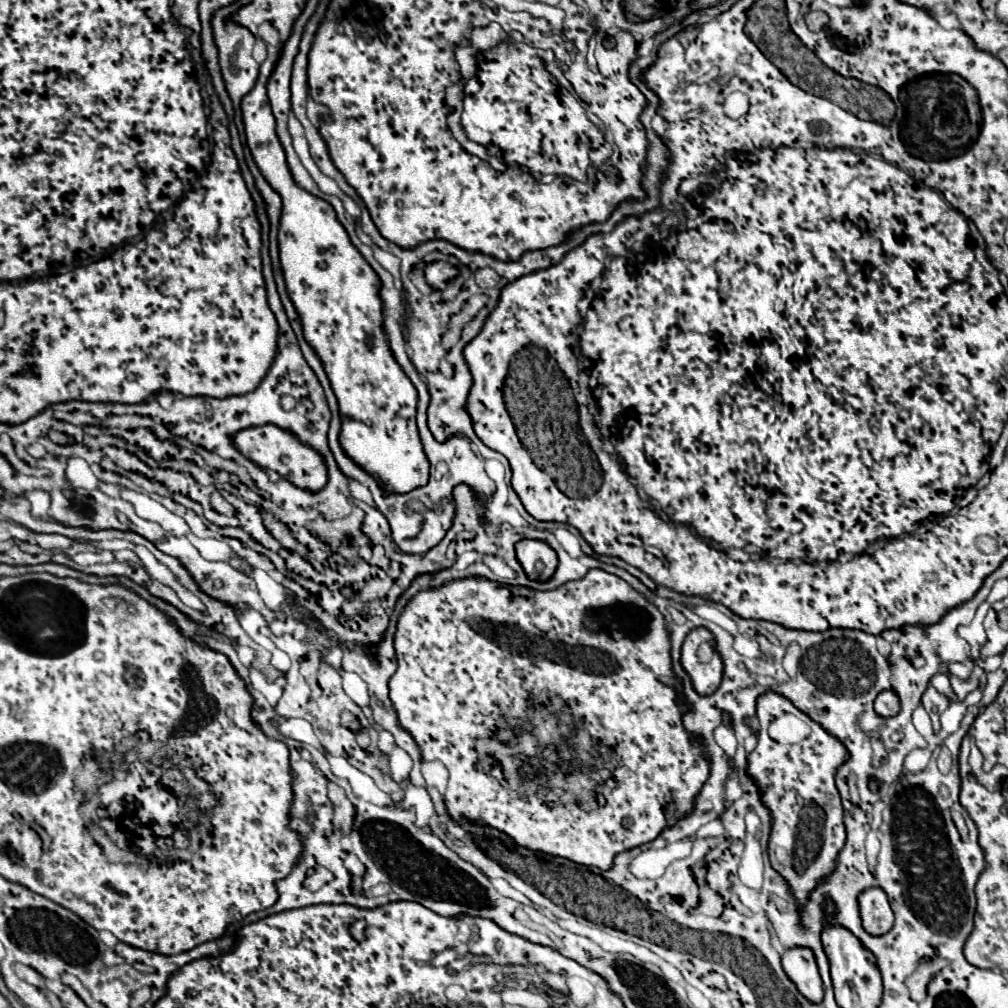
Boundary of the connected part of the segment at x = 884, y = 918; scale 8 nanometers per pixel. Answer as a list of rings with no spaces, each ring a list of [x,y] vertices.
[[[870,887],[870,889],[862,891],[858,897],[858,903],[860,903],[862,927],[866,929],[866,933],[878,937],[892,929],[894,913],[892,913],[886,893],[882,889]]]

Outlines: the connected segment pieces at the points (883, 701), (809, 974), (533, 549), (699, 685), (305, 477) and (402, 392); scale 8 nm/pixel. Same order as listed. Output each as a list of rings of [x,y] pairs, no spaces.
[[[882,691],[874,701],[874,709],[880,717],[894,717],[900,711],[898,695],[894,691]]]
[[[786,949],[782,953],[782,967],[788,979],[798,987],[798,991],[812,1003],[820,1003],[824,993],[822,993],[822,979],[818,973],[816,959],[810,949]]]
[[[522,539],[516,545],[516,559],[526,571],[528,579],[536,581],[548,581],[548,577],[554,575],[558,557],[552,547],[548,547],[544,541],[532,541],[532,539]]]
[[[698,627],[688,633],[680,663],[684,671],[690,675],[692,687],[700,695],[712,695],[722,681],[722,659],[714,649],[714,637],[708,629]]]
[[[260,425],[260,427],[242,429],[240,433],[236,433],[232,437],[232,443],[246,459],[256,463],[260,469],[264,469],[264,471],[272,469],[272,471],[280,473],[284,479],[288,479],[292,485],[306,489],[310,493],[320,491],[328,481],[324,459],[314,449],[302,445],[292,433],[288,433],[276,425]]]
[[[268,45],[268,57],[260,65],[258,83],[242,101],[242,115],[254,161],[284,203],[278,245],[286,289],[298,311],[304,337],[322,359],[338,399],[342,419],[340,447],[358,467],[380,481],[384,495],[410,493],[426,485],[430,475],[416,429],[418,393],[392,357],[382,331],[378,275],[350,243],[332,205],[300,189],[290,175],[266,95],[266,81],[276,67],[276,57],[280,57],[280,47]]]

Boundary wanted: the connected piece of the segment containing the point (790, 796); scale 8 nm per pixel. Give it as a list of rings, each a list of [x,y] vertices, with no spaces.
[[[768,691],[758,699],[760,731],[758,745],[748,755],[748,775],[760,791],[760,801],[772,815],[772,833],[768,839],[770,865],[784,877],[798,905],[804,907],[812,889],[816,889],[816,885],[820,885],[820,881],[830,877],[832,869],[836,869],[836,857],[846,841],[842,821],[844,811],[834,785],[834,775],[848,759],[848,753],[836,737],[808,717],[804,721],[812,727],[812,733],[802,743],[780,745],[768,735],[768,725],[774,717],[784,713],[794,713],[798,717],[804,715],[778,693]]]

